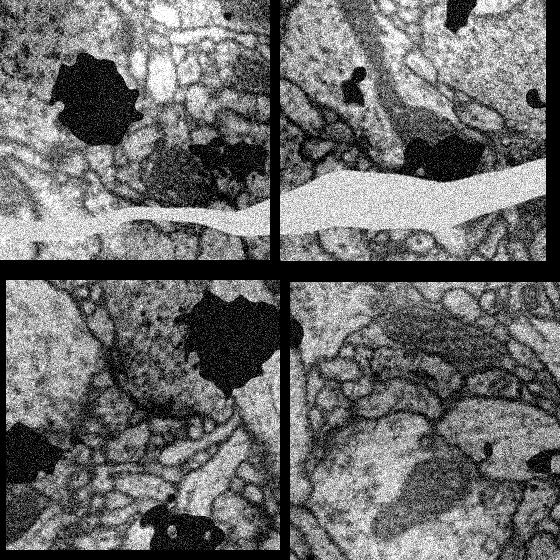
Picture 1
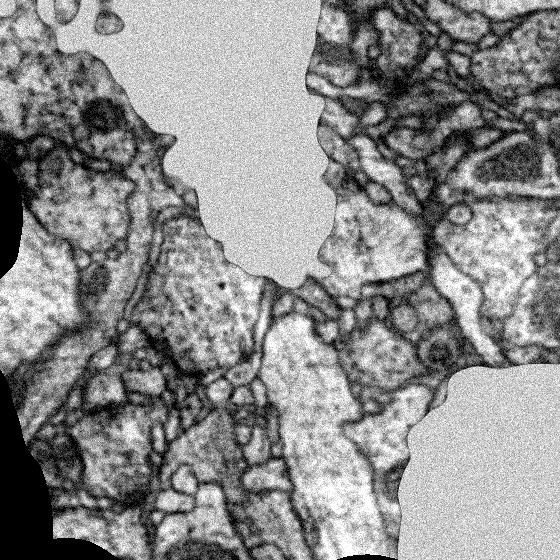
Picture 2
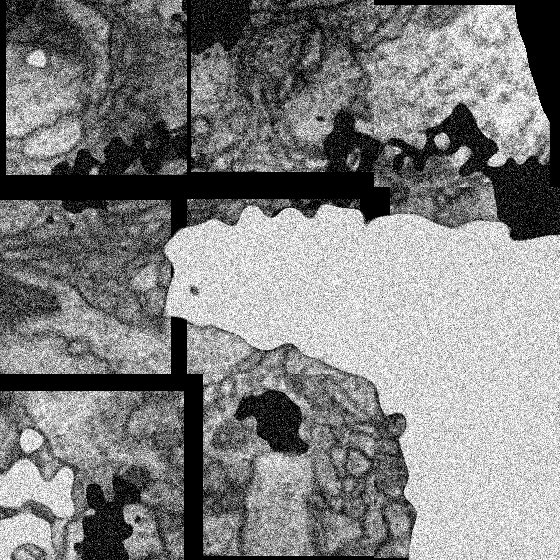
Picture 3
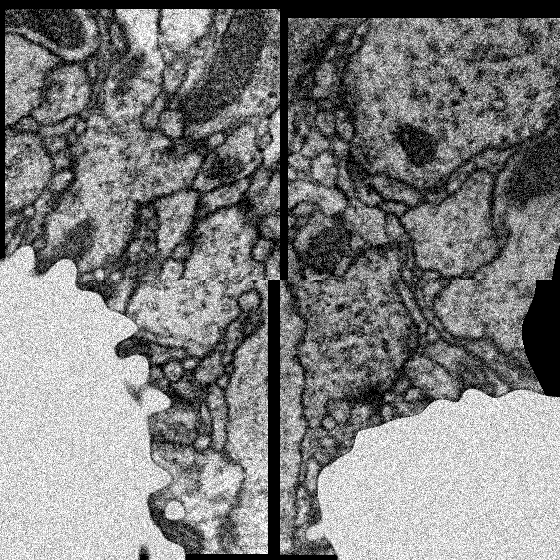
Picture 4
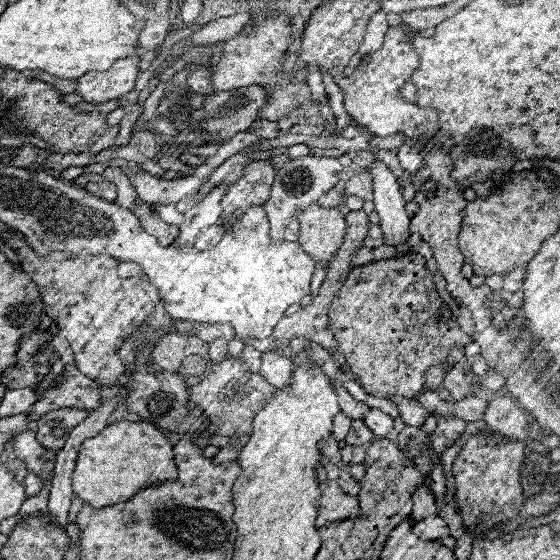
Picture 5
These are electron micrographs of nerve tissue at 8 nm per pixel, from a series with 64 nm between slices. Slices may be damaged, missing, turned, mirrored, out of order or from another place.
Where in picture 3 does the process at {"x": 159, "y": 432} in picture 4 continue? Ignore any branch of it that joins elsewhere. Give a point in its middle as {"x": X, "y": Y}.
{"x": 230, "y": 432}

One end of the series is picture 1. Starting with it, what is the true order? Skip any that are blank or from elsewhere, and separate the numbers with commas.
1, 4, 2, 5, 3

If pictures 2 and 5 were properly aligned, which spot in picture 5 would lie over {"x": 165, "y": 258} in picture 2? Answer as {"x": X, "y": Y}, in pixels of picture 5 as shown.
{"x": 425, "y": 289}

